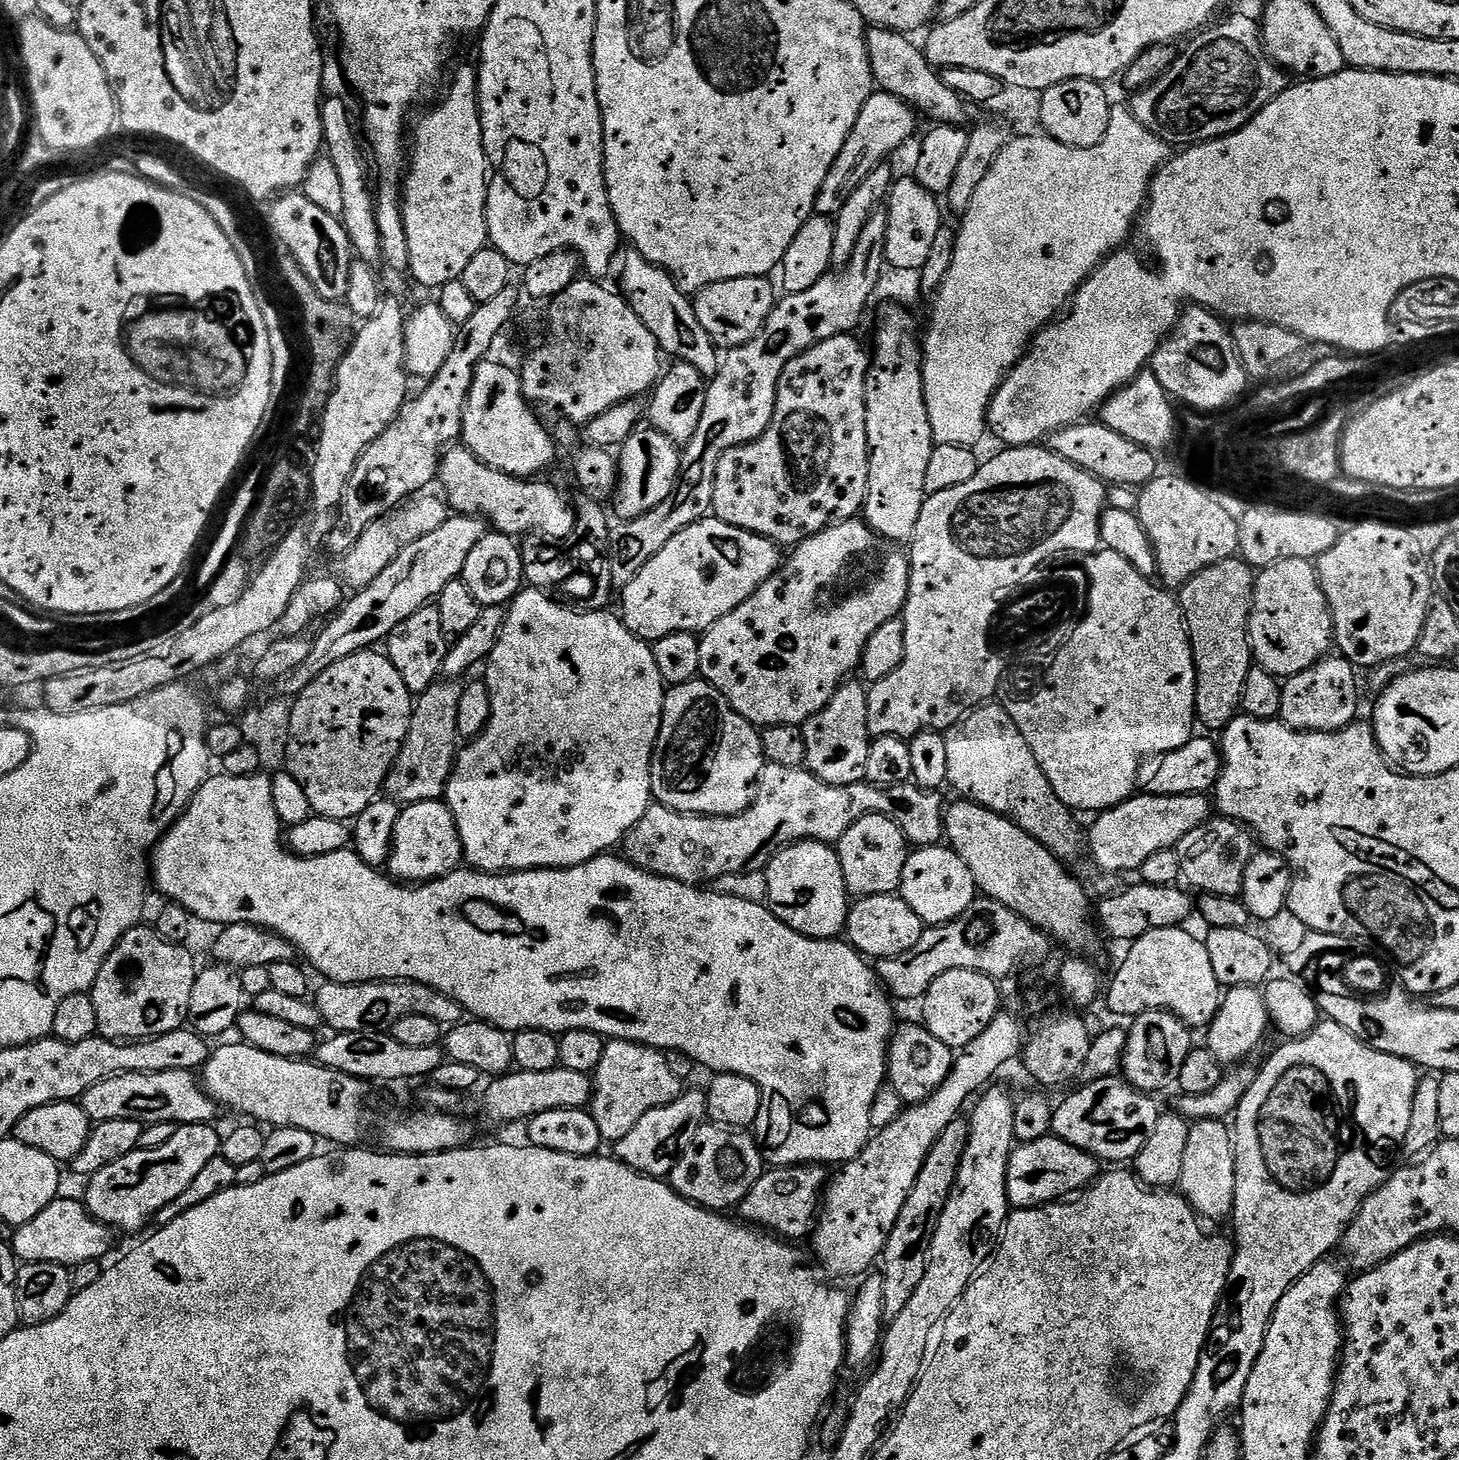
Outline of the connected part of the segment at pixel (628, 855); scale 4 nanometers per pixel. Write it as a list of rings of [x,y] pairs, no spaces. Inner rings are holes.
[[[765,763],[764,770],[760,773],[760,779],[754,793],[752,805],[745,812],[740,813],[738,816],[693,816],[690,812],[676,812],[672,808],[667,808],[665,804],[654,802],[646,810],[646,814],[642,814],[642,818],[638,818],[635,826],[624,835],[622,855],[625,860],[629,860],[634,866],[644,868],[647,872],[653,872],[666,878],[674,878],[683,884],[708,886],[711,885],[713,880],[722,878],[726,874],[738,874],[739,872],[746,872],[749,869],[756,870],[761,866],[767,865],[768,861],[772,859],[773,852],[777,851],[777,849],[785,848],[787,844],[794,844],[797,840],[820,840],[824,844],[835,845],[842,838],[842,834],[846,834],[846,830],[850,830],[850,826],[854,826],[854,822],[858,822],[858,818],[869,816],[872,812],[894,821],[904,831],[904,836],[907,838],[909,845],[916,848],[931,848],[941,843],[944,830],[944,812],[942,811],[942,804],[940,808],[940,795],[941,793],[939,791],[919,788],[914,782],[899,784],[893,788],[877,788],[875,784],[869,784],[867,782],[851,784],[850,786],[830,786],[820,781],[813,772],[808,771],[807,767],[791,768],[790,766]]]

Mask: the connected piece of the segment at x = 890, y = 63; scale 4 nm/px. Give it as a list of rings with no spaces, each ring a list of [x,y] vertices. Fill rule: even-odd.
[[[879,26],[869,27],[868,57],[872,78],[879,91],[906,101],[921,117],[929,116],[936,124],[967,125],[969,105],[964,97],[946,86],[943,75],[924,56],[923,47],[919,43],[915,44],[905,33]]]

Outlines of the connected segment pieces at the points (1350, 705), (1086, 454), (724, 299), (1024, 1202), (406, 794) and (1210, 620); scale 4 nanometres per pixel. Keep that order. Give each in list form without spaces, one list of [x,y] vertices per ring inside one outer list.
[[[1329,654],[1310,670],[1287,677],[1282,684],[1279,719],[1296,732],[1337,732],[1357,719],[1360,688],[1356,685],[1358,669],[1339,654]]]
[[[1081,422],[1066,426],[1051,437],[1050,447],[1053,452],[1066,458],[1066,462],[1074,462],[1074,466],[1097,476],[1108,486],[1124,485],[1136,490],[1155,480],[1158,475],[1157,453],[1138,446],[1138,442],[1130,442],[1130,438],[1122,438],[1122,434],[1099,422]]]
[[[763,276],[730,278],[726,282],[714,282],[695,293],[694,307],[698,322],[702,322],[706,334],[710,334],[712,341],[721,349],[742,346],[762,330],[778,299],[778,292],[772,289],[770,281]]]
[[[1051,1134],[1043,1136],[1040,1140],[1035,1140],[1029,1144],[1020,1144],[1013,1147],[1012,1157],[1008,1159],[1008,1177],[1006,1186],[1008,1187],[1008,1202],[1013,1209],[1017,1208],[1039,1208],[1042,1204],[1054,1204],[1079,1194],[1089,1187],[1097,1179],[1098,1161],[1089,1152],[1078,1150],[1070,1146],[1064,1140]]]
[[[452,678],[441,679],[419,693],[412,709],[406,742],[384,782],[383,791],[387,799],[395,800],[401,806],[444,800],[448,779],[458,755],[458,698],[462,698],[462,687]]]
[[[1243,559],[1223,560],[1214,566],[1206,566],[1194,578],[1187,580],[1179,589],[1178,599],[1184,612],[1184,625],[1192,643],[1192,657],[1196,671],[1196,718],[1208,728],[1222,730],[1241,711],[1242,686],[1246,686],[1246,674],[1254,667],[1252,640],[1248,637],[1248,623],[1252,617],[1252,590],[1256,576]]]

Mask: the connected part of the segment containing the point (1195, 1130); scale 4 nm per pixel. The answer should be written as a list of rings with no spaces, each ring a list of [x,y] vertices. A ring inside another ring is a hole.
[[[1198,1120],[1189,1127],[1178,1191],[1197,1216],[1208,1220],[1231,1217],[1236,1181],[1234,1136],[1223,1120]]]

